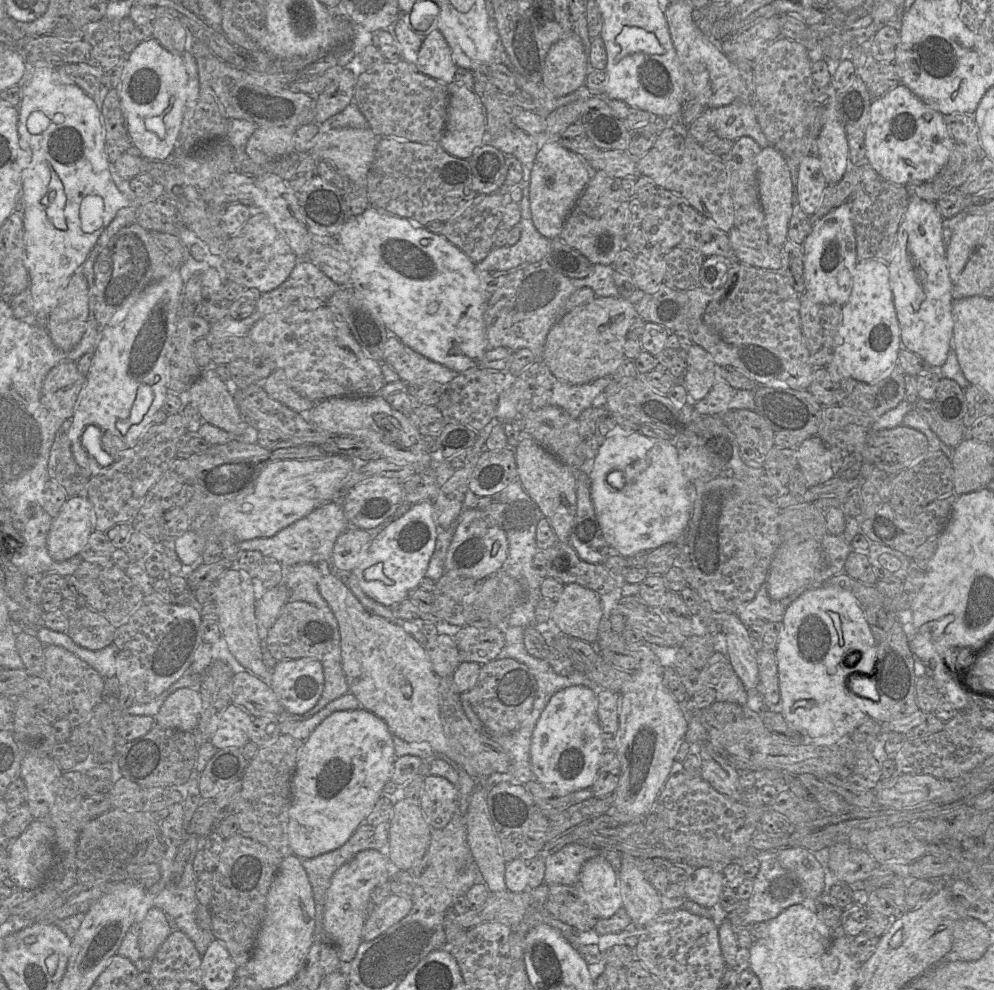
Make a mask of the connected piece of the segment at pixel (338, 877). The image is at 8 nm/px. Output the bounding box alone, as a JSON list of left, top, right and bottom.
[322,849,400,963]

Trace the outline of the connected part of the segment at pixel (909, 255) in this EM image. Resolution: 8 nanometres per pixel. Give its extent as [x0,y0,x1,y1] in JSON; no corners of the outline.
[889,198,953,367]

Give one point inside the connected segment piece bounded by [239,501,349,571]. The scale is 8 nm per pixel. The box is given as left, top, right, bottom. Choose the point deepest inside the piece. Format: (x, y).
(311, 539)

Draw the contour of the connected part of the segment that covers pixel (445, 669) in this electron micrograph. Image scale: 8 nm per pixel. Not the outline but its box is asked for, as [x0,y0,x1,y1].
[424,632,460,677]

